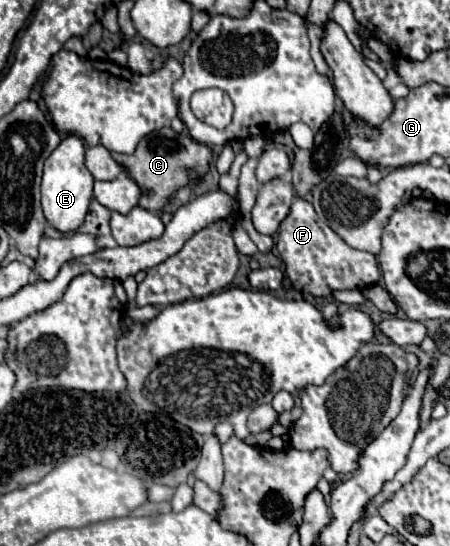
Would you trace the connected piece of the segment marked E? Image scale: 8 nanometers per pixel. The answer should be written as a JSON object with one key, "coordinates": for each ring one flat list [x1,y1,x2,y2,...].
{"coordinates":[[68,133,60,145,50,153,50,157,44,163,44,175,42,175,42,209,46,219,62,233,76,231,88,213,88,205,92,201,92,183,94,177,84,165,84,141,78,135]]}

